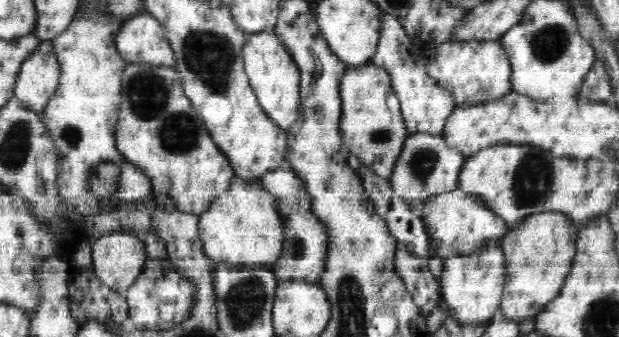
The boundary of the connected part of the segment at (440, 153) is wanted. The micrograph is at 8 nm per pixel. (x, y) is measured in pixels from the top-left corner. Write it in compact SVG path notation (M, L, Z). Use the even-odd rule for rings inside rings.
M442 133L409 134L389 182L394 191L406 201L417 202L423 198L429 199L433 195L458 188L459 172L462 171L465 162L466 155L451 148Z

